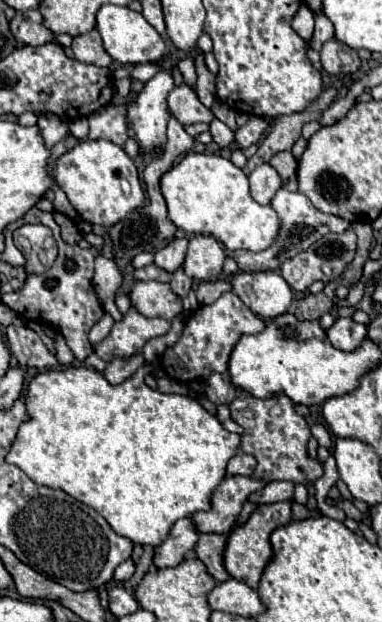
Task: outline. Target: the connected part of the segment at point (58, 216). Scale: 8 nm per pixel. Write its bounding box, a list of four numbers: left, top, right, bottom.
[53,212,82,245]

